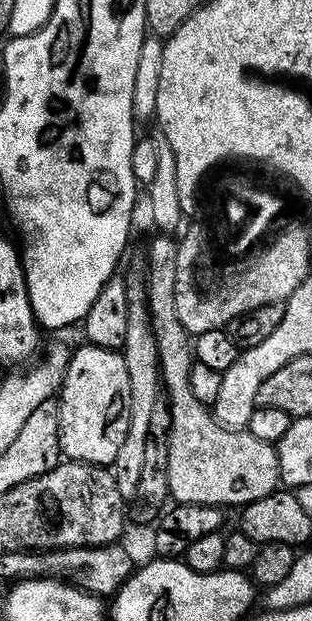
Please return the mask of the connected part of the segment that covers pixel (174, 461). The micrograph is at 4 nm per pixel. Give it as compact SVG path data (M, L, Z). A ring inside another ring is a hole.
M155 235L147 245L147 309L151 312L151 330L157 339L161 385L171 409L169 455L167 456L167 492L178 504L226 507L248 505L253 499L280 488L279 450L242 429L227 429L202 405L189 385L189 371L194 367L193 337L177 319L175 288L178 240L171 235ZM172 237L172 238L171 238ZM176 497L176 498L175 498Z

